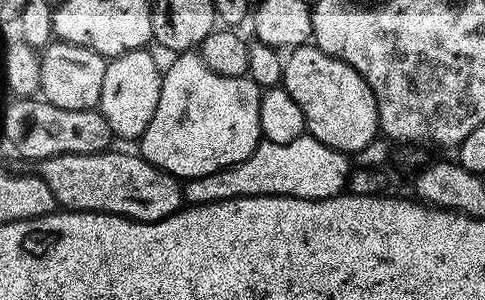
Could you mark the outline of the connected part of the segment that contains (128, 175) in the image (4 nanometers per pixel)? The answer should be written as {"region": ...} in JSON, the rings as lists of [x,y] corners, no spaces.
{"region":[[[138,152],[70,153],[38,162],[38,176],[49,183],[56,206],[77,213],[112,213],[131,221],[163,221],[184,208],[180,178],[157,168]]]}

